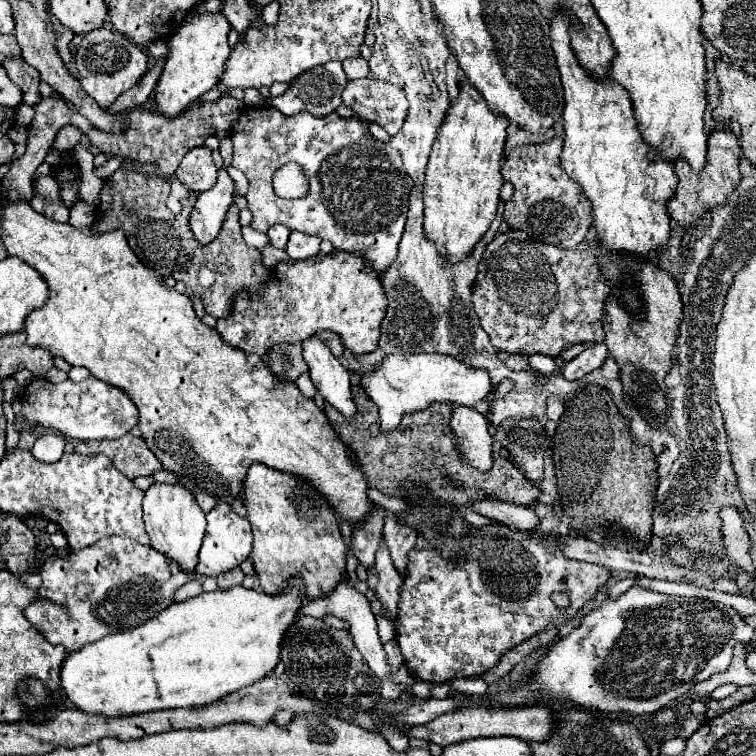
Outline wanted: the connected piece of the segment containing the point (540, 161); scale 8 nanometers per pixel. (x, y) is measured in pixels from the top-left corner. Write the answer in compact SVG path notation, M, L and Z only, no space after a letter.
M552 138L544 144L516 146L504 166L502 176L514 186L512 198L506 202L504 220L510 228L528 232L540 242L560 248L576 248L590 230L590 204L582 196L580 186L566 176L560 166L562 138Z

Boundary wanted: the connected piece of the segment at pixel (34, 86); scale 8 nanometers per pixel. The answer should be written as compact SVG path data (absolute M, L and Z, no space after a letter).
M10 58L10 60L4 60L2 64L10 76L10 80L14 84L18 84L24 92L24 102L26 104L38 104L40 102L40 92L38 92L38 84L40 84L40 76L34 68L30 68L24 60L18 60L18 58Z

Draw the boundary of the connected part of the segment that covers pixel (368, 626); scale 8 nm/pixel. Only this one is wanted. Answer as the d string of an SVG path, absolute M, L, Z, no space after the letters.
M340 582L332 594L324 596L324 598L320 598L320 600L308 600L308 602L304 600L302 608L298 610L298 616L322 618L324 614L334 614L334 616L338 616L338 618L342 618L342 620L346 620L346 622L350 624L350 634L352 634L352 638L354 638L356 648L358 648L360 654L366 658L370 670L372 670L378 678L388 678L388 680L392 680L392 682L404 686L404 690L408 690L408 688L416 682L416 678L412 676L412 672L408 672L408 666L392 668L392 666L388 664L386 652L384 652L382 642L380 642L380 636L378 636L378 628L376 628L374 614L372 614L372 610L370 610L370 604L368 604L366 596L360 594L360 592L356 592L348 582Z

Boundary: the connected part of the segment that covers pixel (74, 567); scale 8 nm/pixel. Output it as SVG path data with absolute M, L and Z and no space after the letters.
M118 536L102 538L94 546L70 554L70 558L66 560L48 556L42 562L38 574L42 576L42 584L38 588L38 598L24 610L26 620L50 644L60 644L66 648L66 652L76 652L82 646L96 642L108 634L122 632L146 622L148 618L166 610L174 602L172 594L178 586L194 578L192 574L182 572L174 560L152 550L150 546L140 546L130 538L118 538Z

